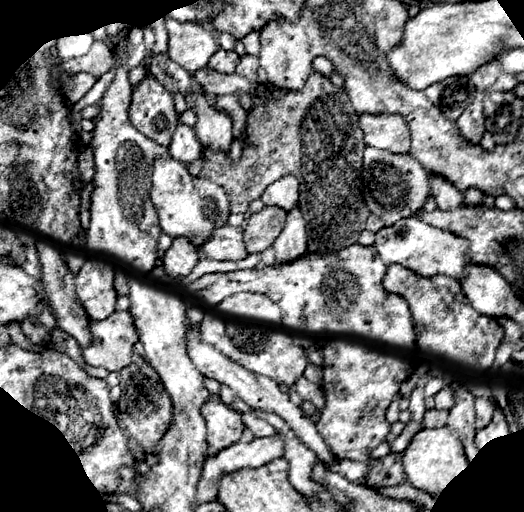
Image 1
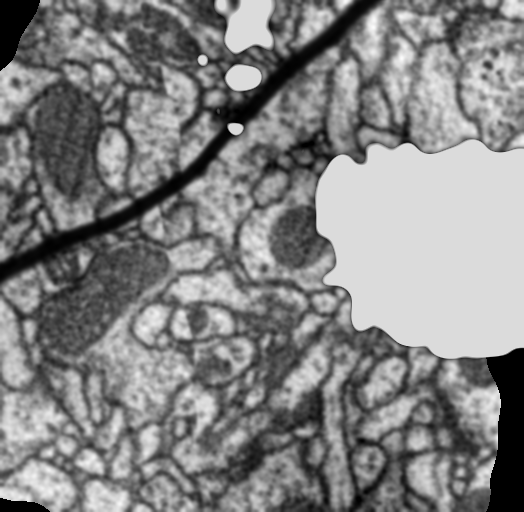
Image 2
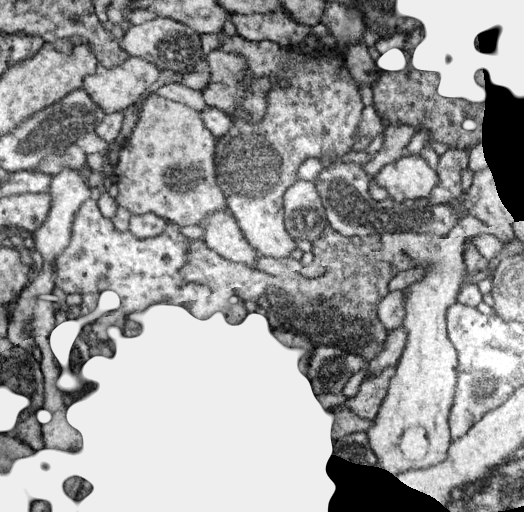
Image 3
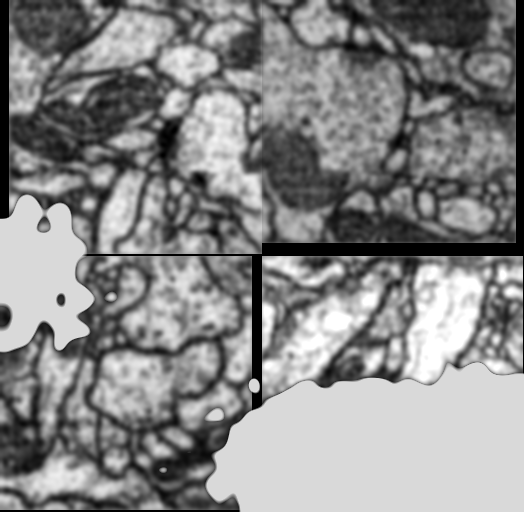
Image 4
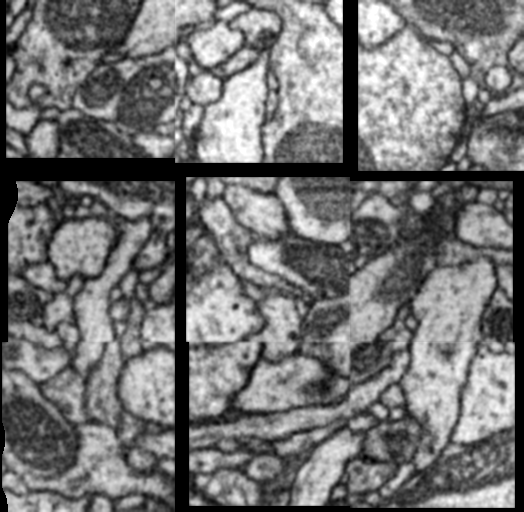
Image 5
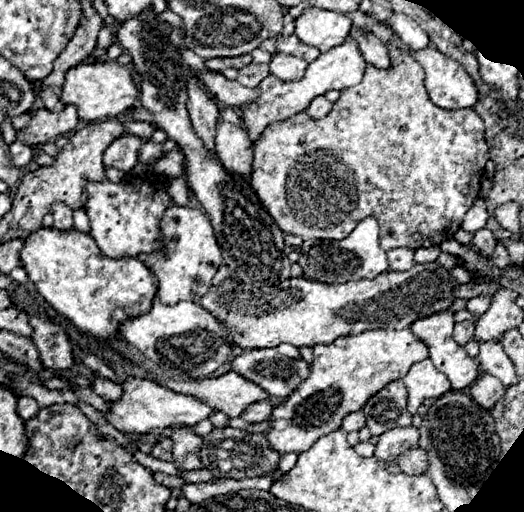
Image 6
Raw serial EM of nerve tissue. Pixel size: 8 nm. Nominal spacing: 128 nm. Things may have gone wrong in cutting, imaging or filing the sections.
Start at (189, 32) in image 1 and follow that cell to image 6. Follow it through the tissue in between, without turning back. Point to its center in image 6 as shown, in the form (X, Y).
(424, 382)

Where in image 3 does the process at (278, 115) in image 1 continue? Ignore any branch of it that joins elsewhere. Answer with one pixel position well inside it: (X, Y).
(358, 278)

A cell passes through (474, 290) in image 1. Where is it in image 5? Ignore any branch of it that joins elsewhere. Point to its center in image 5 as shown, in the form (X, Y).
(302, 380)

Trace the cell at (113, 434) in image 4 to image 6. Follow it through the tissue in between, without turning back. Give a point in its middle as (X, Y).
(9, 251)

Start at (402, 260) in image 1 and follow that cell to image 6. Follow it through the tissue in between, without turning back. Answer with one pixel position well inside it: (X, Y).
(189, 258)

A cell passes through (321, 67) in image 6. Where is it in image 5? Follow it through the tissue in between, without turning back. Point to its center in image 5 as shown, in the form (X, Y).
(230, 139)

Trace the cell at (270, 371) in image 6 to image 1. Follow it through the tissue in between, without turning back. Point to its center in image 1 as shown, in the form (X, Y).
(394, 186)

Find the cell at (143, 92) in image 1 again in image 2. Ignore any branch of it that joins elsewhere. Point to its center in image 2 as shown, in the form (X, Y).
(163, 495)

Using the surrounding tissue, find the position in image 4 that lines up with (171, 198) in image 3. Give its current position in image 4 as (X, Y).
(239, 198)

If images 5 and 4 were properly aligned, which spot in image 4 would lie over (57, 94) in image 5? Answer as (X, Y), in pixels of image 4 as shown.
(23, 102)

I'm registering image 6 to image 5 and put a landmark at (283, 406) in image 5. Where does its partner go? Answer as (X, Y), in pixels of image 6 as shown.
(130, 345)

